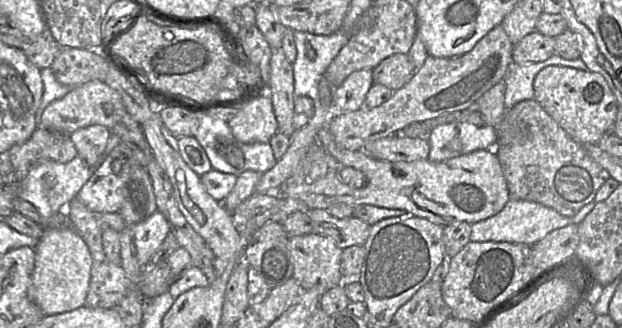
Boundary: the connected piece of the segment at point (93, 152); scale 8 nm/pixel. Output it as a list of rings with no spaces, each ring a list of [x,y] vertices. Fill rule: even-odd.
[[[102,125],[80,128],[70,135],[78,157],[91,168],[97,168],[105,156],[105,149],[110,137],[110,129]]]

